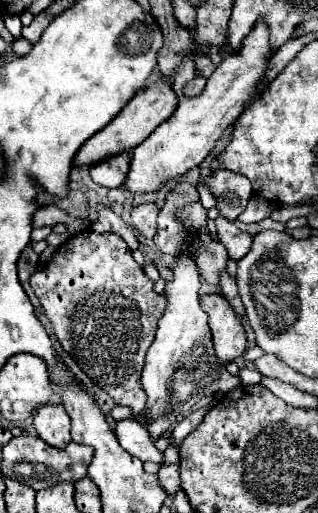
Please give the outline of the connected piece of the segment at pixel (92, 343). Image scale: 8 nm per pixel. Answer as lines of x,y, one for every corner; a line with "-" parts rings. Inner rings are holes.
84,231
66,239
52,259
46,263
46,269
36,271
30,277
30,285
40,299
46,317
54,327
54,335
58,337
64,351
82,367
82,371
102,387
118,405
128,405
140,417
146,393
140,385
140,373
144,365
144,355
152,345
156,323
160,313
164,313
166,297
154,293
154,283
146,277
146,273
132,259
130,247
116,233
96,233

